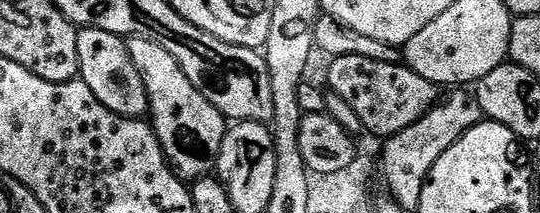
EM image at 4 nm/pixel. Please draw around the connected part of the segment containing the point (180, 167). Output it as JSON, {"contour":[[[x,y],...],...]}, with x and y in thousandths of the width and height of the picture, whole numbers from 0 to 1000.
{"contour":[[[241,169],[231,197],[233,254],[248,305],[243,310],[246,343],[263,366],[270,418],[274,554],[285,634],[317,798],[339,845],[383,831],[411,690],[422,606],[420,554],[361,413],[348,357],[341,357],[333,300],[326,300],[289,188]]]}

